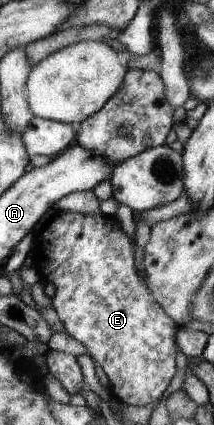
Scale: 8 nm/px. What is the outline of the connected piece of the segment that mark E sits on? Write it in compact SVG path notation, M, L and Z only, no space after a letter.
M56 210L51 214L48 221L39 230L33 233L33 241L31 242L30 255L32 261L36 265L37 274L40 276L41 282L52 283L54 292L50 299L51 308L53 308L64 327L65 332L83 344L87 348L87 354L96 361L96 364L103 370L103 374L109 380L108 389L110 394L118 401L122 401L128 406L146 406L150 402L158 401L161 396L167 394L174 385L178 375L176 373L176 365L174 364L175 340L174 330L175 322L160 308L160 305L154 300L150 291L143 287L143 283L139 280L139 252L134 245L133 239L122 231L117 218L114 216L103 215L100 211L94 214L82 214L76 211Z

